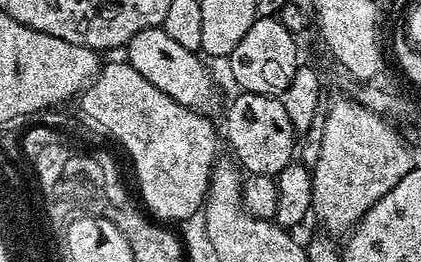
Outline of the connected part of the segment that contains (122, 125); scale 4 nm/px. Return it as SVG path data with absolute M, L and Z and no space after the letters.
M126 60L104 61L95 79L78 95L77 109L87 120L104 126L123 145L123 150L131 157L131 166L135 169L135 182L139 185L140 194L138 197L156 219L167 224L180 224L202 211L207 201L207 190L211 186L213 163L216 161L215 128L208 115L199 114L173 101L167 93L154 88L153 84Z

